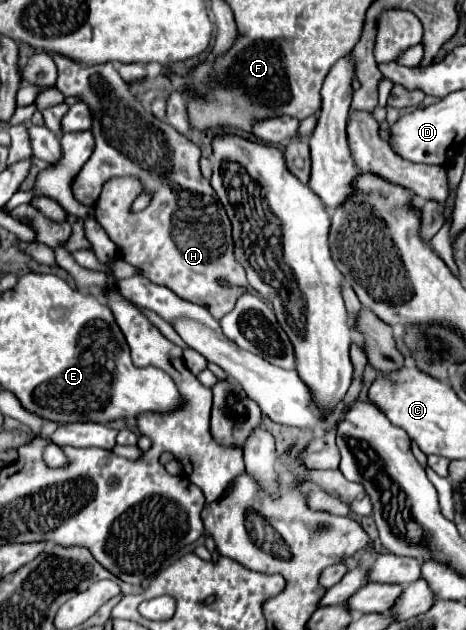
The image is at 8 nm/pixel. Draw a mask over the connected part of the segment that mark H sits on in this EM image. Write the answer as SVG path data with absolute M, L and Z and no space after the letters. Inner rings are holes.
M35 52L29 58L27 66L23 68L23 80L31 86L43 86L43 88L57 86L65 96L75 96L77 100L89 106L93 116L91 128L97 130L97 142L95 142L95 152L81 168L79 176L73 180L73 196L77 202L85 206L95 206L99 200L99 204L95 206L95 218L103 226L103 230L111 230L111 240L121 252L121 258L127 264L135 266L139 270L139 276L151 280L153 284L167 286L171 292L175 292L179 298L187 302L207 308L215 320L231 312L237 298L247 290L247 278L245 278L243 266L235 260L235 254L233 254L231 222L215 190L199 170L199 152L191 154L191 140L179 134L171 124L165 124L163 120L155 118L143 106L143 102L129 90L127 82L117 74L111 62L85 68L83 64L75 64L73 60L67 60L61 56L51 58L47 52ZM117 176L135 176L143 186L137 184L135 178L111 180ZM141 192L151 192L151 204L145 210L133 214L129 206Z

